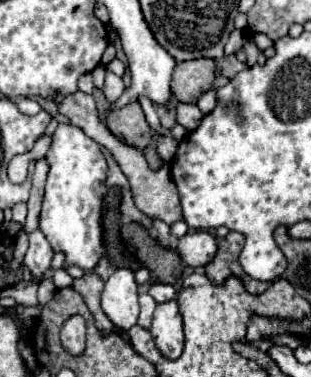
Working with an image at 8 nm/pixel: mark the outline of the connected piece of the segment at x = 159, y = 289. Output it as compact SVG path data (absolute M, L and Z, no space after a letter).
M153 283L151 289L149 289L149 295L151 295L157 303L165 303L165 301L175 299L175 289L173 289L171 285L165 285L165 283Z

